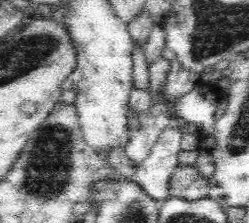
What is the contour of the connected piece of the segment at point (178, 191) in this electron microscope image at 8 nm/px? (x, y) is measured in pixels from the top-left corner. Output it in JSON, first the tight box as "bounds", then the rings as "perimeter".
{"bounds":[169,166,209,201],"perimeter":[[[177,166],[173,171],[169,184],[169,196],[181,200],[197,201],[208,198],[209,185],[195,166]]]}

